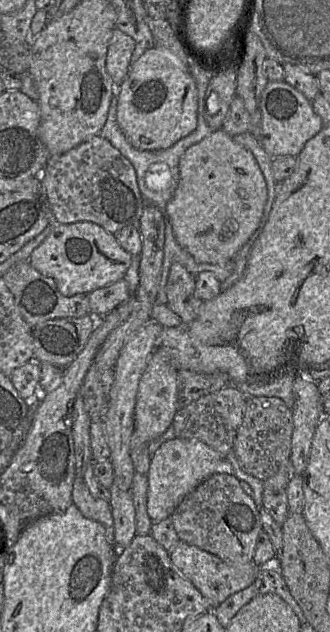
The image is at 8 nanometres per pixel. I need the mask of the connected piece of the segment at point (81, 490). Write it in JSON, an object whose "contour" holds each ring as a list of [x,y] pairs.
{"contour":[[[75,477],[72,502],[82,515],[103,525],[110,544],[115,545],[113,517],[109,502],[94,498],[82,478]]]}

